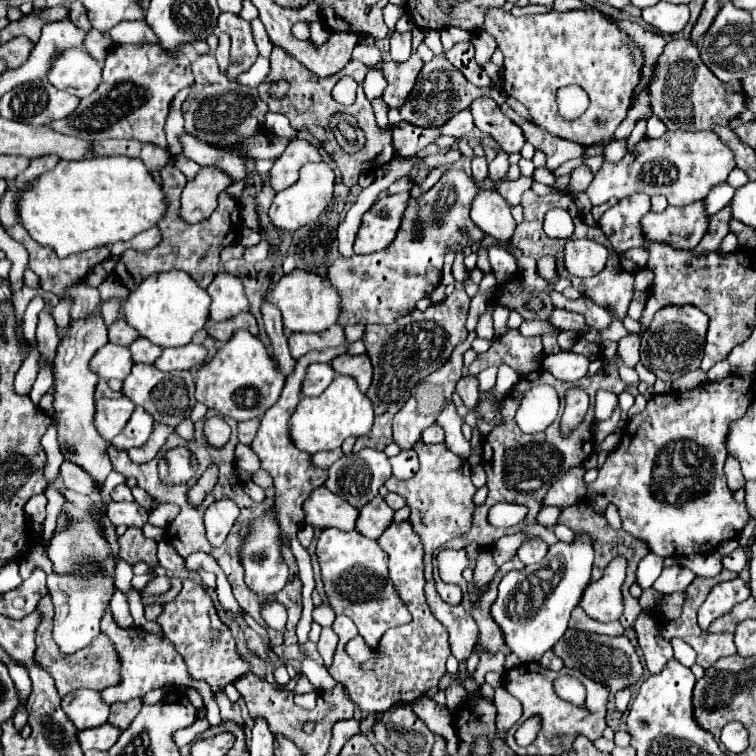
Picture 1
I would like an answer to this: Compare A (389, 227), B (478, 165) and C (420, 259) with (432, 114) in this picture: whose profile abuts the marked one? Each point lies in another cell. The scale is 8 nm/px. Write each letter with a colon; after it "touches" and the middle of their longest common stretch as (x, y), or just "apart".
A: apart
B: apart
C: apart

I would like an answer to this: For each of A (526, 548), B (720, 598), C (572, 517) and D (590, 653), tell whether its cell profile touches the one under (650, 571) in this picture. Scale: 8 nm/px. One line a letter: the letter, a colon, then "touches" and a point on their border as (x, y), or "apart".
A: apart
B: apart
C: touches (637, 567)
D: apart

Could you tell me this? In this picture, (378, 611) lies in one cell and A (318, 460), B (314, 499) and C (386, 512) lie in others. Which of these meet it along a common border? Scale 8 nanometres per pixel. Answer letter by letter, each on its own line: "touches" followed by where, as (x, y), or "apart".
A: apart
B: touches (339, 529)
C: touches (364, 535)

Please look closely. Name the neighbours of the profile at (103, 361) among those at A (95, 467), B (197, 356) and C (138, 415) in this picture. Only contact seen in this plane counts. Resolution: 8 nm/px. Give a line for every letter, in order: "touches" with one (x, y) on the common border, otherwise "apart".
A: touches (90, 361)
B: apart
C: apart

